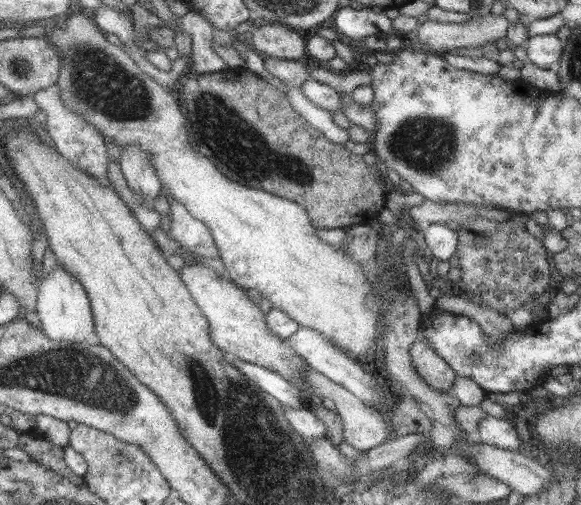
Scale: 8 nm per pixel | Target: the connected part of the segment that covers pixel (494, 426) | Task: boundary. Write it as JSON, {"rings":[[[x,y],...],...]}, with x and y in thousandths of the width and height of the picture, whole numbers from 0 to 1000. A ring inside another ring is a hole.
{"rings":[[[833,822],[821,836],[819,869],[826,877],[852,883],[854,887],[892,891],[892,851],[881,848],[871,832],[843,822]]]}

